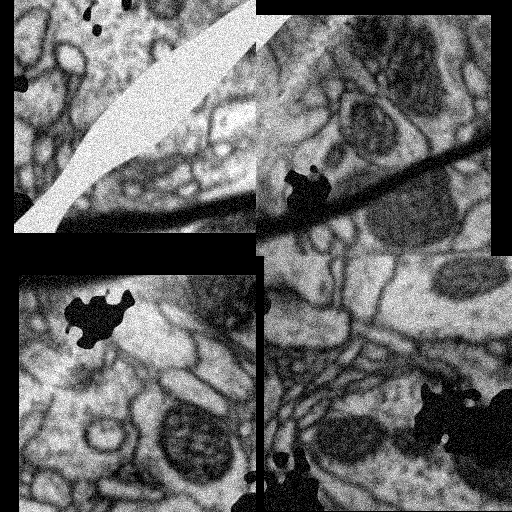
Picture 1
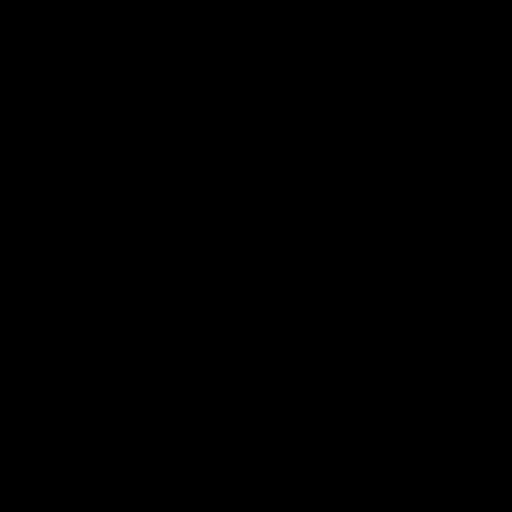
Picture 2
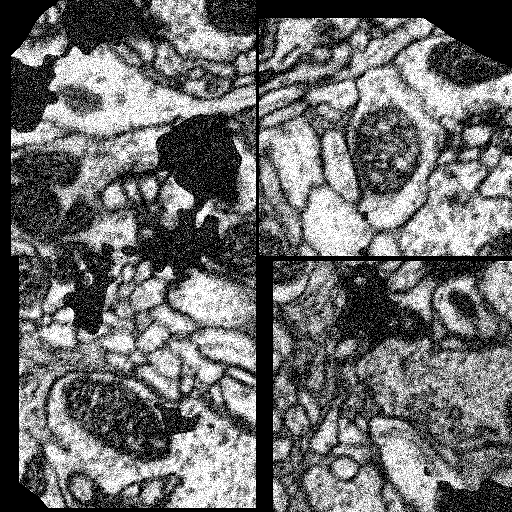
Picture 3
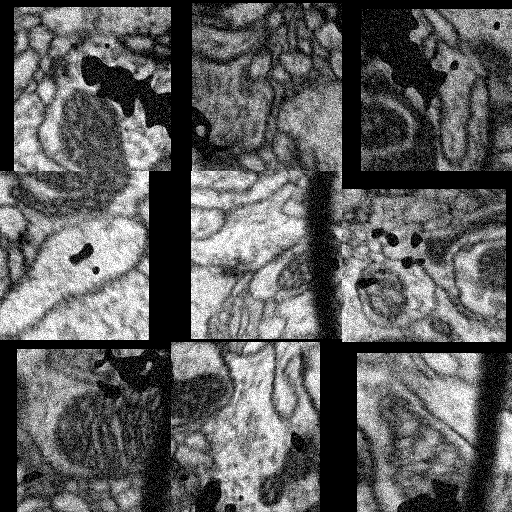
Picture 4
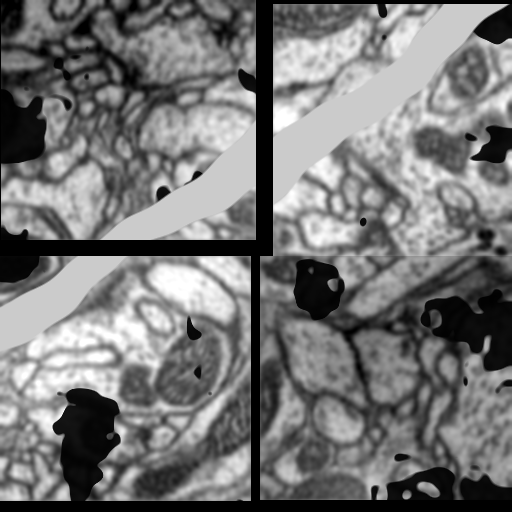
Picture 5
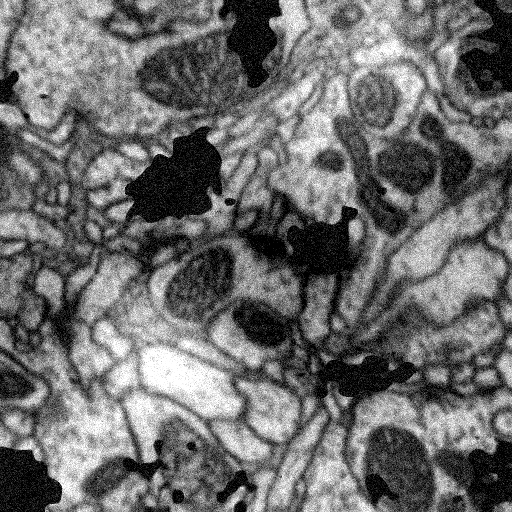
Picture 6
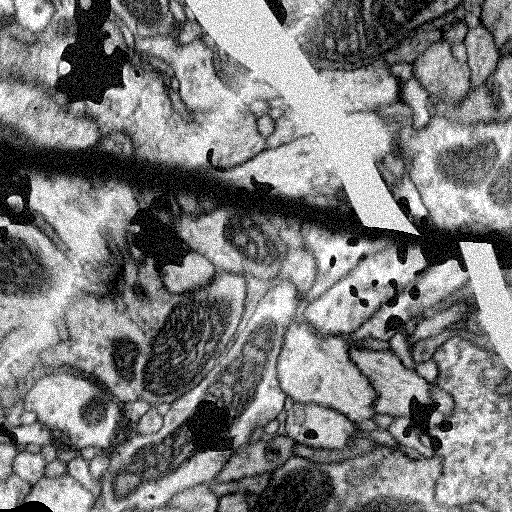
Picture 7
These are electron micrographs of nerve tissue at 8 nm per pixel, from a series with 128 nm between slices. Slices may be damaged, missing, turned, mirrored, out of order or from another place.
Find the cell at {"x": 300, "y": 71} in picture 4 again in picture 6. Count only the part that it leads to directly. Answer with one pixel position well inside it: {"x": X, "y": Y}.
{"x": 4, "y": 226}

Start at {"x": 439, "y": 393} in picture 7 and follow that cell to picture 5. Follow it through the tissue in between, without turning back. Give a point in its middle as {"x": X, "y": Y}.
{"x": 448, "y": 365}

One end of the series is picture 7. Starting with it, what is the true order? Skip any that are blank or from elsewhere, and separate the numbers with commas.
7, 5, 4, 6, 3, 1

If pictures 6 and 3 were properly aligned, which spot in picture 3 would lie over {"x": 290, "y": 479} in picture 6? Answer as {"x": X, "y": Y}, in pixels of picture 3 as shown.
{"x": 325, "y": 76}

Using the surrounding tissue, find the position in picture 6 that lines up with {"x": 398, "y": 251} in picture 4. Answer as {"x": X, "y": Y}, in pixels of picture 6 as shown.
{"x": 392, "y": 54}

